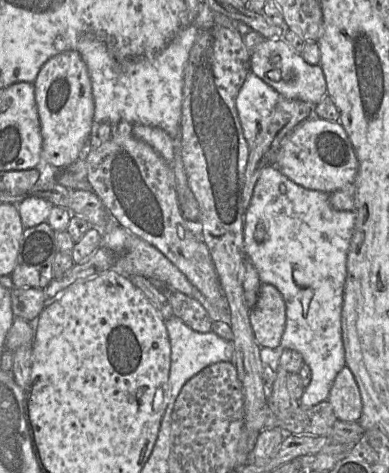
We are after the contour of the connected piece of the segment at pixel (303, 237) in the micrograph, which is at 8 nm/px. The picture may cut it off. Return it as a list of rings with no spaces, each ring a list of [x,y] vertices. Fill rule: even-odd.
[[[266,166],[264,167],[259,175],[258,180],[256,181],[256,184],[253,188],[253,192],[252,192],[252,196],[250,199],[250,203],[249,206],[245,212],[245,216],[244,216],[244,254],[247,260],[250,261],[250,263],[254,266],[255,270],[257,271],[258,274],[258,278],[260,281],[261,285],[264,284],[269,284],[269,285],[273,285],[277,288],[277,290],[280,292],[280,294],[283,297],[283,300],[285,302],[285,307],[286,307],[286,324],[285,324],[285,329],[281,338],[281,342],[280,345],[277,349],[272,349],[272,350],[284,350],[284,349],[292,349],[295,351],[298,351],[299,353],[302,354],[303,359],[304,359],[304,363],[306,365],[308,365],[311,369],[312,372],[312,378],[311,381],[309,383],[309,385],[305,388],[303,395],[301,396],[301,398],[299,399],[300,402],[300,406],[303,408],[310,408],[322,401],[328,400],[329,398],[329,394],[330,394],[330,390],[333,386],[334,380],[336,378],[336,376],[338,375],[338,373],[342,370],[342,368],[346,365],[346,356],[345,356],[345,349],[344,349],[344,344],[343,344],[343,338],[342,338],[342,305],[343,305],[343,293],[344,293],[344,286],[345,286],[345,280],[346,280],[346,276],[347,276],[347,255],[348,255],[348,250],[350,247],[350,243],[351,243],[351,238],[353,235],[353,230],[355,227],[355,211],[338,211],[335,210],[329,202],[329,195],[327,193],[321,192],[321,191],[316,191],[316,190],[311,190],[311,189],[306,189],[296,183],[294,183],[293,181],[291,181],[289,178],[287,178],[285,175],[283,175],[276,166]],[[257,229],[264,229],[266,232],[266,240],[264,243],[257,243],[255,240],[255,232]]]

